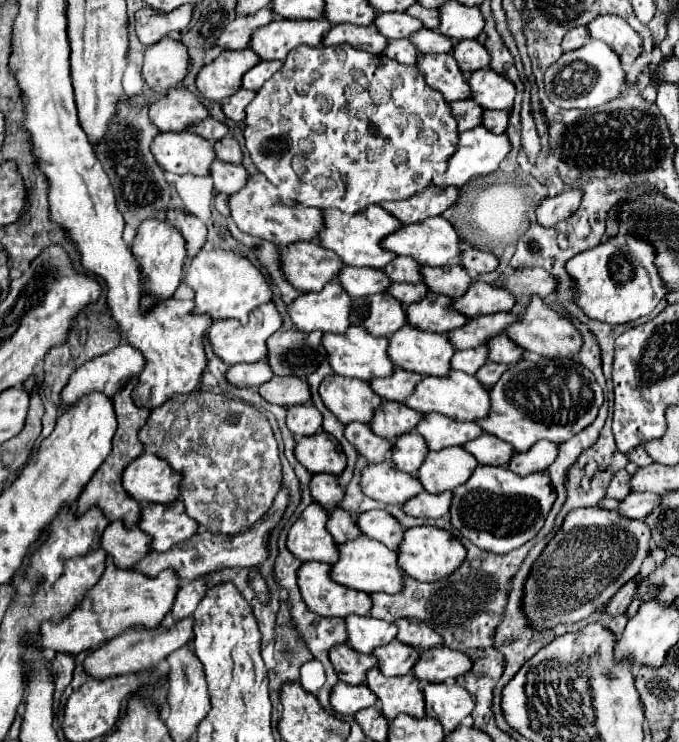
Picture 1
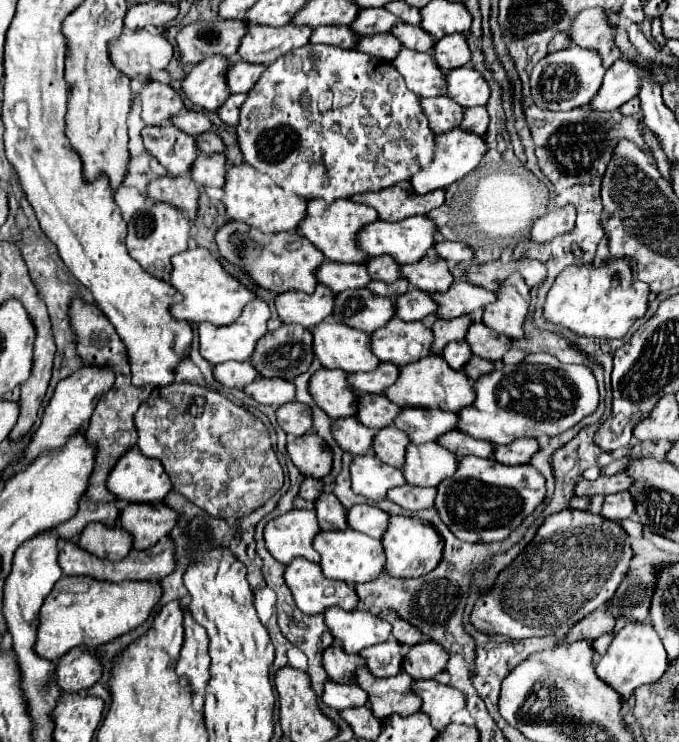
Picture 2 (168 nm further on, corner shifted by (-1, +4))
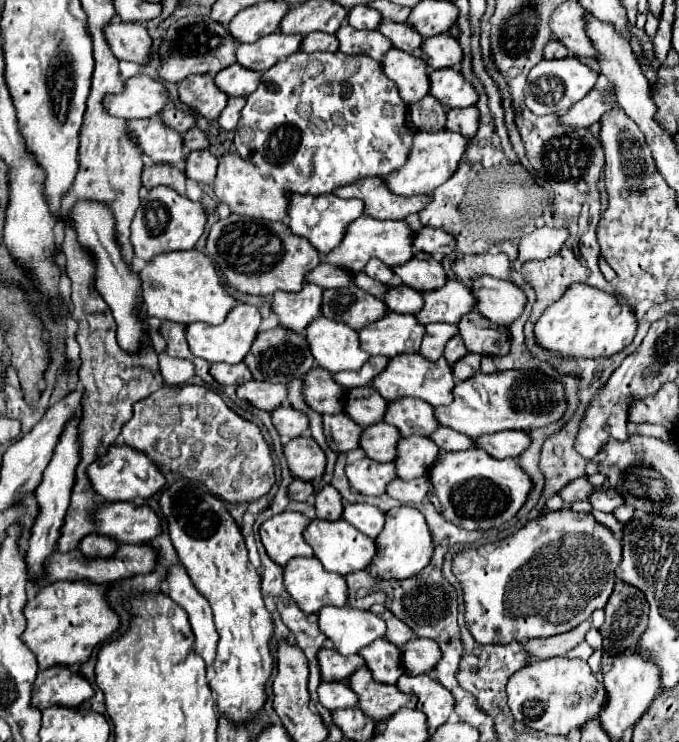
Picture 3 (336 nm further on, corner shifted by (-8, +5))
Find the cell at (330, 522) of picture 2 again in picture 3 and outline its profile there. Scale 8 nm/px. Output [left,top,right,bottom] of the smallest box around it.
[315,486,343,520]

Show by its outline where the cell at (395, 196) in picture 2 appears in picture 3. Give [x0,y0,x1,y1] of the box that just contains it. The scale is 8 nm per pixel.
[335,178,431,220]

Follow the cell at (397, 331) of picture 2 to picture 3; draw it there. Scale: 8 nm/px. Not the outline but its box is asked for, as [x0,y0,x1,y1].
[359,312,425,358]

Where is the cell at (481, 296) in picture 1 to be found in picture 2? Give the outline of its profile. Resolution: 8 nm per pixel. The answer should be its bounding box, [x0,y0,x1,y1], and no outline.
[430,281,496,319]

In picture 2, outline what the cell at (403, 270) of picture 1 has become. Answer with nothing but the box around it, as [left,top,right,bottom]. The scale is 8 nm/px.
[366,255,400,283]

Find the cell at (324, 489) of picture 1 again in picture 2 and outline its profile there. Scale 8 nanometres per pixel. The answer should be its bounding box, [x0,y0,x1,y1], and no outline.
[298,477,322,501]

